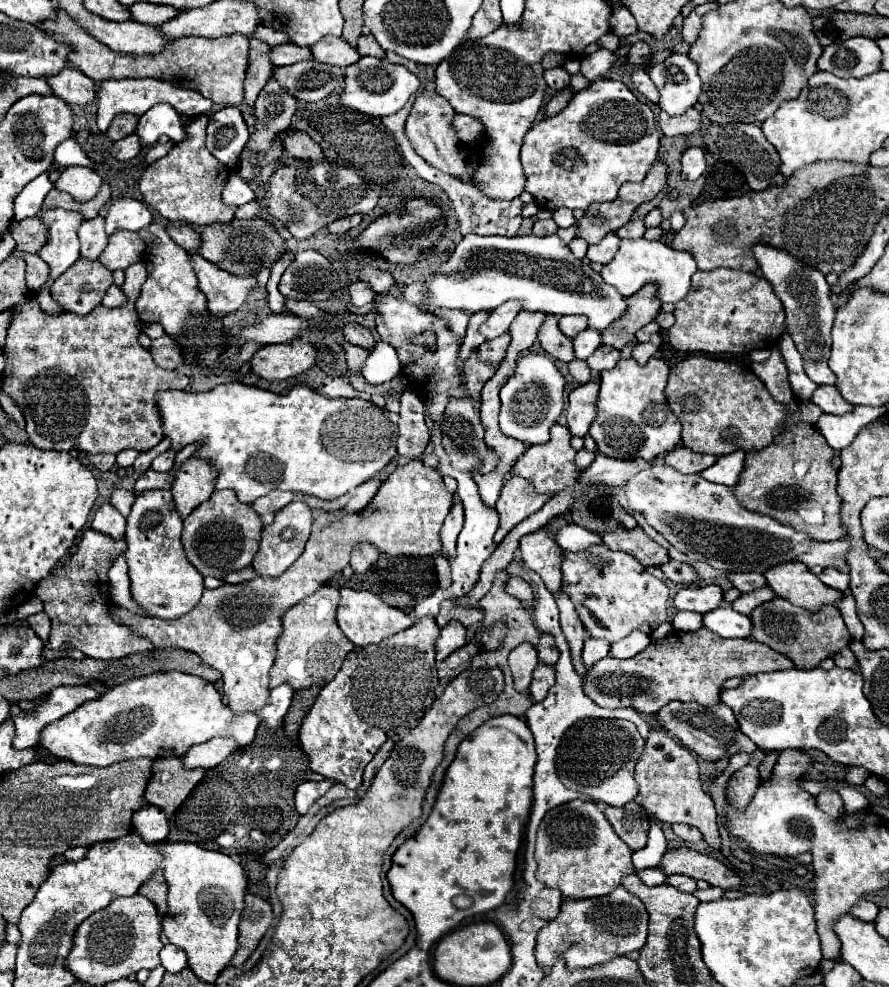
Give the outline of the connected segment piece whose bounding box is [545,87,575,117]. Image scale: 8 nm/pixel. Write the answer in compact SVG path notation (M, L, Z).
M569 87L563 89L563 91L559 91L557 95L553 95L551 101L549 101L547 107L545 107L545 115L547 115L547 117L553 117L553 115L557 115L559 111L563 111L563 109L567 107L567 103L573 99L573 95L575 95L575 91L571 91Z

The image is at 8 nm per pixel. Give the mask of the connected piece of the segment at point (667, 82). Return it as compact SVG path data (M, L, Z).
M673 53L663 63L649 67L649 77L659 89L657 107L669 117L683 115L697 103L701 79L697 75L697 65L687 55Z

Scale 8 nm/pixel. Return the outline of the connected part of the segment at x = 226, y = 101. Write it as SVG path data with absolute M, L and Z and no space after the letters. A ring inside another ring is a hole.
M57 9L57 17L43 23L43 31L53 33L57 39L73 45L71 63L95 83L107 79L163 79L177 87L199 91L203 97L211 99L217 105L239 105L243 101L243 81L249 65L249 39L245 35L223 35L217 39L207 37L181 37L171 41L163 51L155 55L127 55L109 49L81 29L65 11Z

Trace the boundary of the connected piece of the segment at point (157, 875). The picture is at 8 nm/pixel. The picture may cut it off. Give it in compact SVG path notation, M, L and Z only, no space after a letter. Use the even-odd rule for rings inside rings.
M161 869L155 871L149 877L149 881L139 887L139 893L143 897L147 897L151 903L155 903L159 917L165 917L165 913L167 913L167 903L165 903L165 899L167 899L167 883L165 883L165 877L163 877Z

